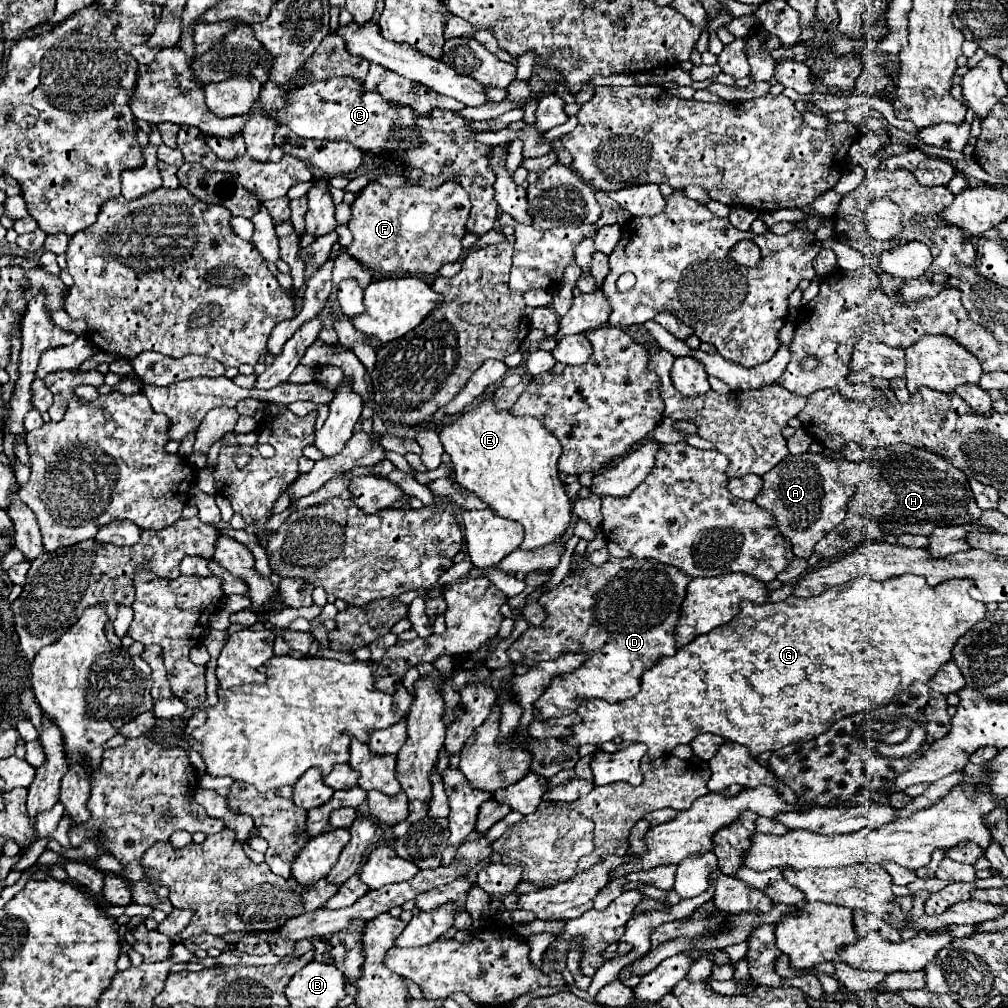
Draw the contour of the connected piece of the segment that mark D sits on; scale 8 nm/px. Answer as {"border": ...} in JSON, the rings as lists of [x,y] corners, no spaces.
{"border":[[[576,557],[572,561],[570,573],[552,589],[546,589],[538,603],[546,609],[546,619],[542,625],[528,625],[528,629],[510,645],[508,655],[514,663],[536,667],[542,661],[558,659],[564,653],[580,653],[586,661],[572,673],[556,675],[546,687],[542,697],[536,699],[536,707],[542,713],[542,719],[562,717],[570,711],[576,711],[580,699],[604,699],[608,703],[618,703],[634,697],[640,691],[642,673],[652,667],[660,657],[674,655],[674,629],[680,617],[680,607],[686,597],[686,587],[692,577],[684,575],[680,569],[648,559],[616,559],[608,557],[606,563],[594,565],[588,557]]]}

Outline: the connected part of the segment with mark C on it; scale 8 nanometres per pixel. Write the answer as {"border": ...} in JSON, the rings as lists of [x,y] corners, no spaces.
{"border":[[[334,77],[300,89],[284,93],[286,107],[272,113],[278,125],[290,127],[298,137],[304,139],[330,139],[348,141],[362,151],[386,155],[398,159],[404,167],[404,175],[410,177],[410,185],[422,183],[424,187],[438,187],[452,175],[460,177],[462,187],[470,193],[470,233],[488,233],[498,217],[494,201],[494,173],[488,167],[488,145],[476,143],[466,127],[466,119],[452,111],[432,111],[430,115],[412,117],[412,111],[394,103],[384,101],[378,93],[368,93],[364,87],[350,77]]]}

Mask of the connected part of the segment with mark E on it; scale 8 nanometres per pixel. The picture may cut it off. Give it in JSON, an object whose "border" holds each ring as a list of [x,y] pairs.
{"border":[[[488,395],[476,405],[476,409],[460,413],[458,419],[452,423],[440,425],[438,435],[444,445],[444,451],[450,455],[454,463],[456,481],[468,491],[476,493],[482,501],[486,501],[488,507],[494,509],[498,515],[514,519],[524,527],[526,537],[520,545],[522,549],[536,549],[546,543],[552,543],[568,529],[568,523],[572,519],[570,499],[562,489],[562,481],[558,479],[558,467],[556,467],[562,447],[558,439],[554,439],[554,435],[544,429],[540,419],[532,415],[522,415],[522,417],[512,415],[512,409],[498,411],[494,395]]]}

